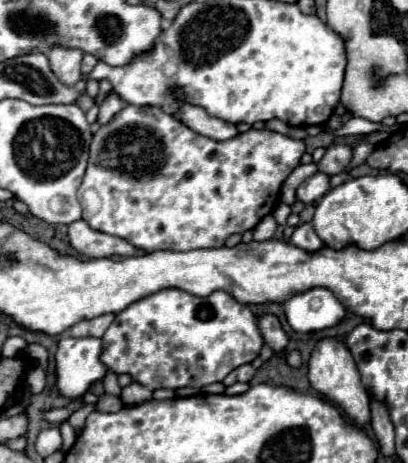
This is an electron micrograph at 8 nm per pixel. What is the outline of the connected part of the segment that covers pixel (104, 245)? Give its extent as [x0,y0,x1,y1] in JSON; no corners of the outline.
[69,219,143,257]

